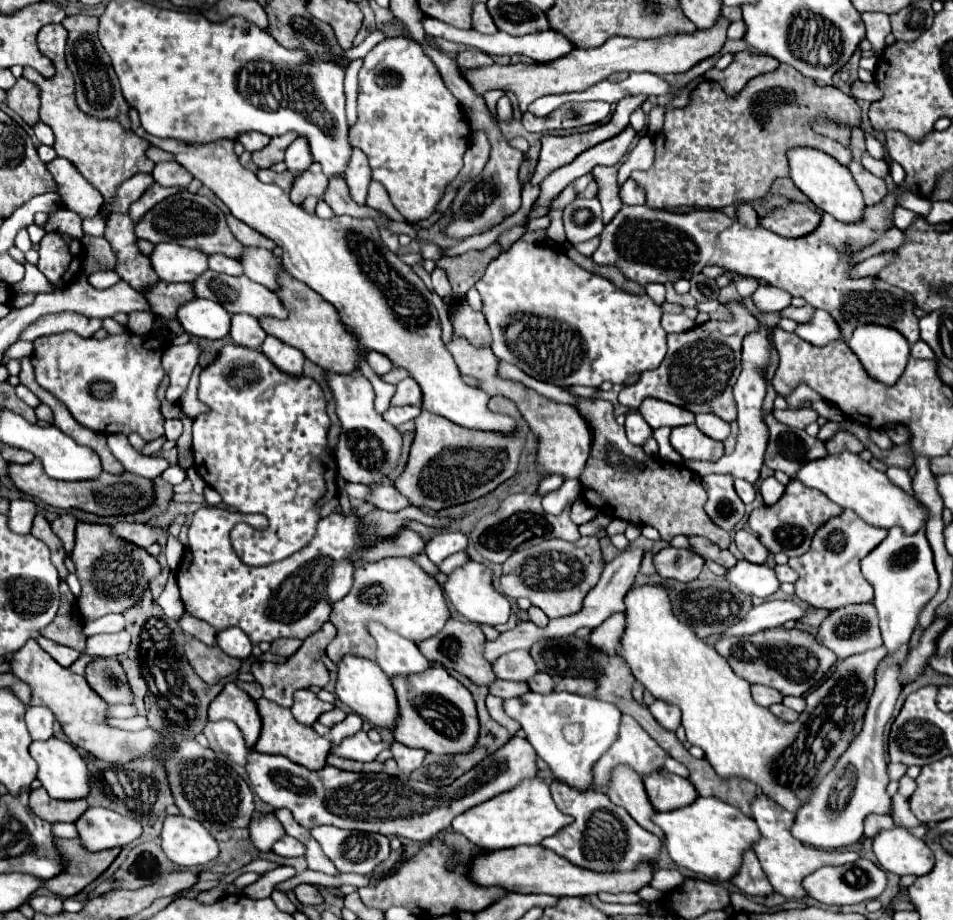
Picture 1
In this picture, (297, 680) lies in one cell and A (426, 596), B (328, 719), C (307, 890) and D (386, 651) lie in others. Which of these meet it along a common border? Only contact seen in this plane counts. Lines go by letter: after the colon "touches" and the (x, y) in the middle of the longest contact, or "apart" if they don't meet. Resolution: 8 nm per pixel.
A: touches (335, 634)
B: apart
C: apart
D: apart

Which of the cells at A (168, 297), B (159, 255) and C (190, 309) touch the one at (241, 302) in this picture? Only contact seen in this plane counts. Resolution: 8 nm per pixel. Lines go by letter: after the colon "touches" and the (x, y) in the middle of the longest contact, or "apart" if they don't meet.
A: touches (193, 290)
B: touches (200, 275)
C: touches (216, 302)

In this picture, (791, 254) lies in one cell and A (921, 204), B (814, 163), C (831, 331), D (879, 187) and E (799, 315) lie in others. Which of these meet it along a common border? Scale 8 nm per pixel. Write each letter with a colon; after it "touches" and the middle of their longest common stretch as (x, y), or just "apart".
A: touches (895, 197)
B: touches (843, 222)
C: touches (833, 319)
D: touches (878, 201)
E: touches (812, 305)

